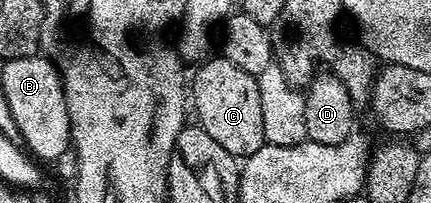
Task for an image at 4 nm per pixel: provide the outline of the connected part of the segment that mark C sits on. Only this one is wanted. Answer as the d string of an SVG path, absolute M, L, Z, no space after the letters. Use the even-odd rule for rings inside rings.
M222 54L212 55L210 58L202 61L195 72L195 81L189 84L189 100L195 103L195 116L200 128L209 134L209 138L214 138L229 154L236 158L244 158L254 154L265 143L265 121L261 118L261 90L259 81L254 76L245 74L245 70L233 66Z

